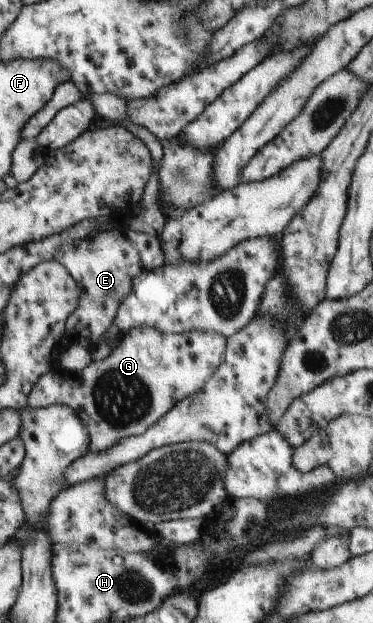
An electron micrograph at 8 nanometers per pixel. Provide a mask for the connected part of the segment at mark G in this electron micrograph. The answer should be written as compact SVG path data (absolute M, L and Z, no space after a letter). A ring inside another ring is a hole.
M147 325L132 328L121 335L109 356L102 361L89 363L76 375L63 378L58 366L42 374L27 395L27 408L48 407L55 403L72 408L88 430L89 453L100 453L127 437L139 436L157 422L174 404L191 396L221 364L226 338L214 332L164 333Z

